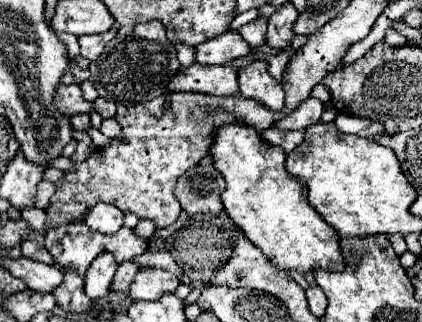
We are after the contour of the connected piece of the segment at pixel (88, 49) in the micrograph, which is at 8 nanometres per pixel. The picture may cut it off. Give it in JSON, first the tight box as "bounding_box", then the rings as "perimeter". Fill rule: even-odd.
{"bounding_box":[77,29,117,61],"perimeter":[[[111,29],[107,33],[99,33],[99,35],[81,35],[81,37],[77,37],[77,41],[81,45],[81,57],[85,57],[89,61],[95,61],[103,53],[105,43],[111,41],[115,35],[117,35],[117,29]]]}

